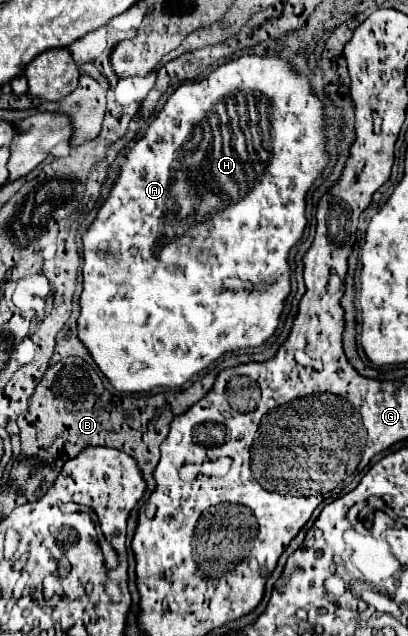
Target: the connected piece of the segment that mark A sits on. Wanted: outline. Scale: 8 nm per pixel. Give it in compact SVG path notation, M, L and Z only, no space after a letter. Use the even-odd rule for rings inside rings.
M242 56L238 60L232 60L220 68L216 68L206 80L200 82L186 82L182 84L166 102L166 106L158 112L146 134L134 144L134 148L126 154L126 162L122 164L122 172L110 190L108 200L100 206L96 222L88 226L88 230L82 234L82 246L84 246L84 290L80 296L80 308L82 314L78 318L78 336L90 350L94 362L102 370L102 374L110 380L110 384L120 392L142 392L152 390L156 386L182 386L186 380L190 380L196 372L206 368L210 362L220 358L228 350L238 350L246 346L260 346L264 344L276 330L280 312L284 308L284 300L290 292L290 272L288 272L288 252L290 248L300 240L306 218L304 218L304 198L316 176L326 168L328 158L324 152L324 136L322 136L322 102L314 96L306 76L296 74L284 60L280 58L258 58L258 56ZM220 104L228 104L236 116L240 116L240 132L244 132L244 148L264 164L264 172L260 172L260 180L252 184L244 194L208 194L212 200L228 200L228 204L220 204L220 208L188 208L188 216L178 212L176 204L188 204L194 198L196 190L180 188L180 184L172 178L172 164L176 164L176 156L184 152L184 144L208 124L208 112L216 112Z

